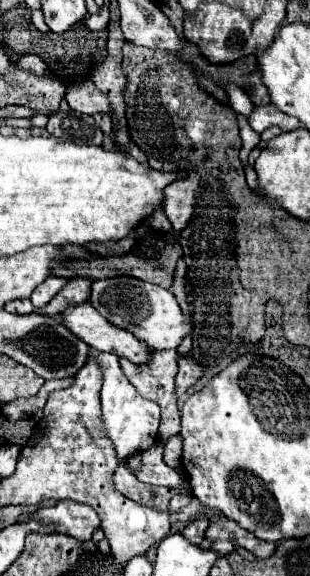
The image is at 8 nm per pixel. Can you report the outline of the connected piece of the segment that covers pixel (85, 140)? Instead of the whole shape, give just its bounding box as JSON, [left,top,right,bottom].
[45,109,103,145]

